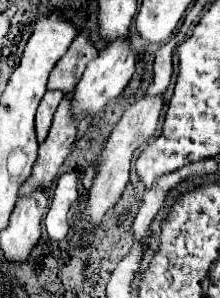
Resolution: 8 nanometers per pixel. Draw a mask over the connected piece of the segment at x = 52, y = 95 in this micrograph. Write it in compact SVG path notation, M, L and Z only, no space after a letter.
M48 90L48 92L44 94L44 98L40 100L40 106L38 106L38 112L36 112L38 142L42 142L44 136L48 134L50 124L52 124L52 116L54 116L54 110L56 110L56 106L60 104L62 98L64 98L64 92L62 92L62 90Z

